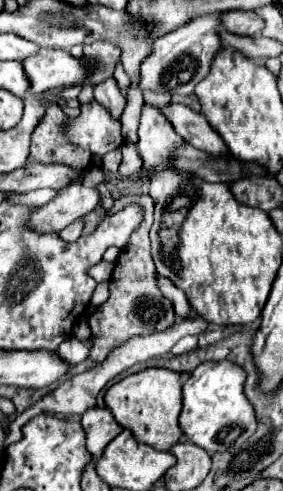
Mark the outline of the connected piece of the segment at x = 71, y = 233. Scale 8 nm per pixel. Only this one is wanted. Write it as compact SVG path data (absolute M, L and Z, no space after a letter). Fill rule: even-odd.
M76 219L76 223L70 223L62 231L62 237L66 237L66 241L76 241L82 235L82 229L84 229L84 219Z

